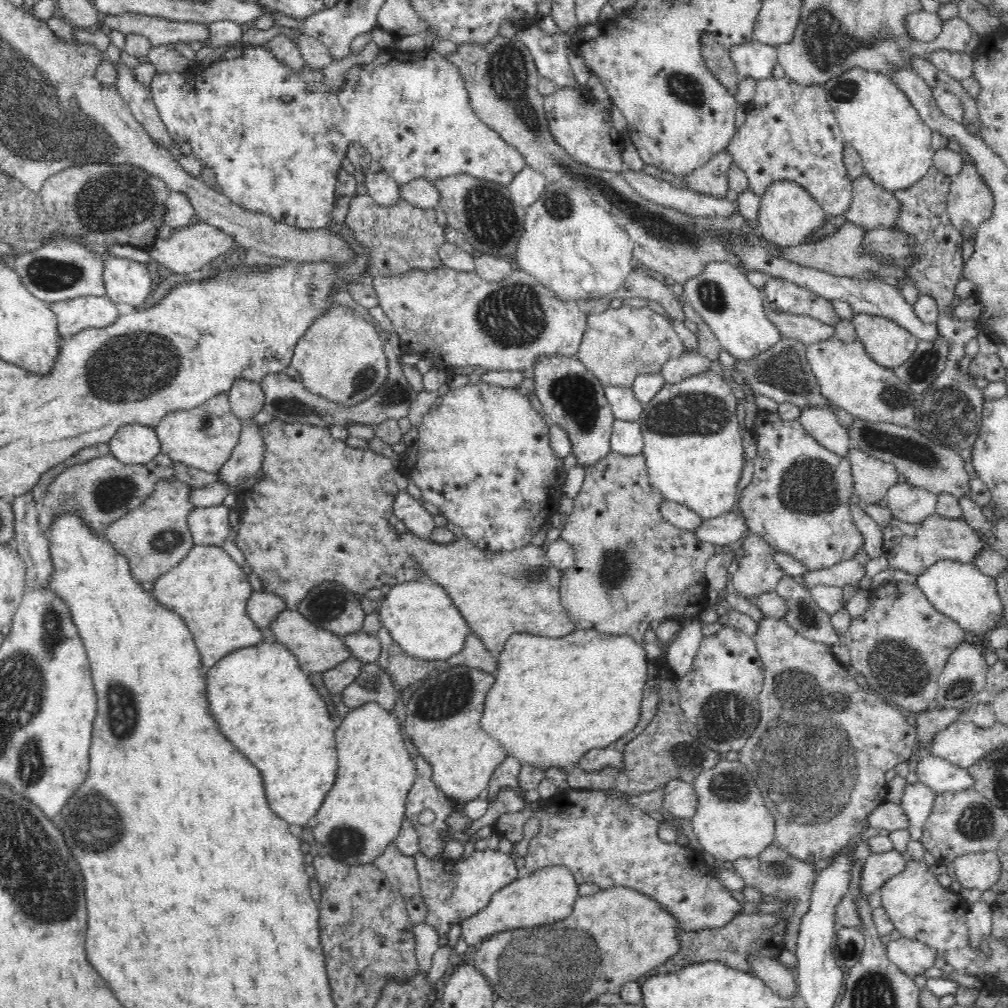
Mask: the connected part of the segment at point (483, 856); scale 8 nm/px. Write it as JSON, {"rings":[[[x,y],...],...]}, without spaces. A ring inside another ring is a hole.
{"rings":[[[498,849],[476,850],[464,860],[424,860],[426,855],[418,850],[414,858],[421,898],[427,908],[423,922],[433,926],[442,937],[447,936],[452,924],[460,924],[483,909],[492,893],[522,875],[516,868],[515,860]]]}

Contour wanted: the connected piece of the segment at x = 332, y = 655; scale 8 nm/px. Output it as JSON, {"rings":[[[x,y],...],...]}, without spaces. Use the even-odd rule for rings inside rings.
{"rings":[[[284,609],[276,614],[269,624],[269,630],[275,636],[276,642],[286,647],[296,657],[297,664],[301,666],[301,669],[308,674],[312,672],[323,673],[352,657],[352,653],[344,645],[342,636],[316,626],[296,609]]]}

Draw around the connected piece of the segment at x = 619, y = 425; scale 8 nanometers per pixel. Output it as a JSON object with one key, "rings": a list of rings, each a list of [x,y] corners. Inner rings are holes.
{"rings":[[[614,419],[612,423],[611,450],[630,456],[642,453],[643,434],[639,421]]]}

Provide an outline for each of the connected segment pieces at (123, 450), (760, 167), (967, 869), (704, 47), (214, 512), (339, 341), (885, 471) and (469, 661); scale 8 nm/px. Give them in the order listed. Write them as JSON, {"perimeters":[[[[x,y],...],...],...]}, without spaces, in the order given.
{"perimeters":[[[[140,424],[121,426],[107,442],[110,454],[128,465],[143,465],[161,453],[154,428]]],[[[771,76],[757,82],[752,108],[743,125],[736,129],[726,150],[733,156],[733,162],[746,174],[749,181],[748,189],[753,194],[762,197],[773,183],[789,181],[807,190],[818,201],[826,217],[842,216],[852,204],[853,188],[852,181],[847,177],[847,169],[842,163],[842,152],[846,142],[835,120],[822,86],[804,86],[787,77]]],[[[995,852],[968,853],[956,857],[949,865],[955,887],[985,891],[1000,878],[1000,860]]],[[[704,35],[701,42],[701,53],[705,67],[720,85],[725,86],[730,95],[735,95],[740,80],[729,50],[721,46],[711,35]]],[[[226,505],[194,507],[188,514],[188,529],[197,546],[222,547],[229,534],[229,509]]],[[[332,304],[329,314],[318,318],[310,325],[304,336],[296,344],[290,366],[298,370],[298,380],[302,381],[304,388],[312,394],[317,394],[333,403],[354,406],[356,403],[373,395],[384,384],[388,376],[388,359],[384,355],[384,342],[374,325],[366,322],[364,318],[354,315],[354,309],[347,306]]],[[[852,446],[847,454],[853,478],[853,494],[859,496],[862,503],[878,504],[887,495],[887,490],[898,482],[898,473],[893,463],[884,462]]],[[[468,633],[468,636],[464,639],[464,648],[456,656],[448,658],[447,665],[448,667],[468,666],[492,673],[492,670],[497,666],[497,657],[486,651],[479,638]]]]}

